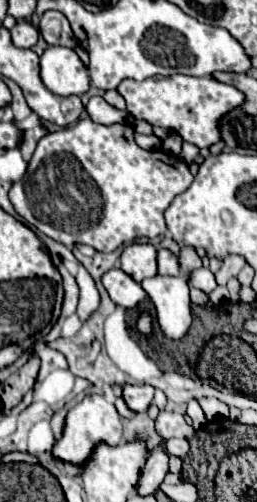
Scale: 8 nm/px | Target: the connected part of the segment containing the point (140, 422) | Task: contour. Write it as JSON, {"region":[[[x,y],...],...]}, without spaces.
{"region":[[[137,413],[133,419],[122,418],[122,427],[126,441],[138,438],[146,443],[149,450],[152,450],[163,439],[156,433],[154,420],[147,413]]]}

